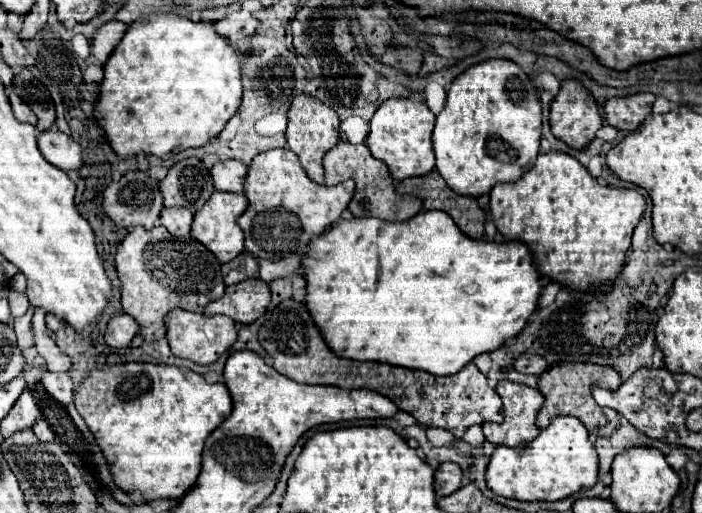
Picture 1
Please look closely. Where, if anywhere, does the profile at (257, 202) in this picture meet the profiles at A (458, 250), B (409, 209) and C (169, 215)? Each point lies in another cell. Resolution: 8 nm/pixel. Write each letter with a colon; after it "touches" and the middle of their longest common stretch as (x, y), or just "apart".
A: touches (318, 236)
B: touches (344, 181)
C: apart

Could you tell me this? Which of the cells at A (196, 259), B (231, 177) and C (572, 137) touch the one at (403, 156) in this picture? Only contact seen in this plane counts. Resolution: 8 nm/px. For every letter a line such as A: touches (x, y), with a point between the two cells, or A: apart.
A: apart
B: apart
C: apart

